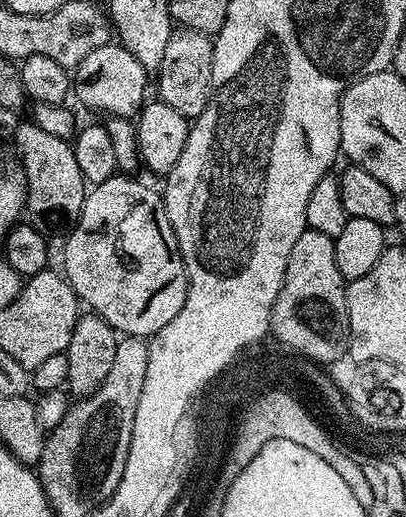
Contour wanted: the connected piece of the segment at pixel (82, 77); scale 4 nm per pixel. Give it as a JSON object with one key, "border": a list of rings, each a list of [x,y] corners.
{"border":[[[110,42],[99,46],[99,50],[91,50],[91,54],[87,54],[87,58],[77,64],[71,76],[75,100],[77,96],[79,103],[86,104],[97,112],[105,112],[106,117],[136,117],[146,103],[145,87],[148,84],[150,87],[151,78],[147,69],[120,42]]]}

